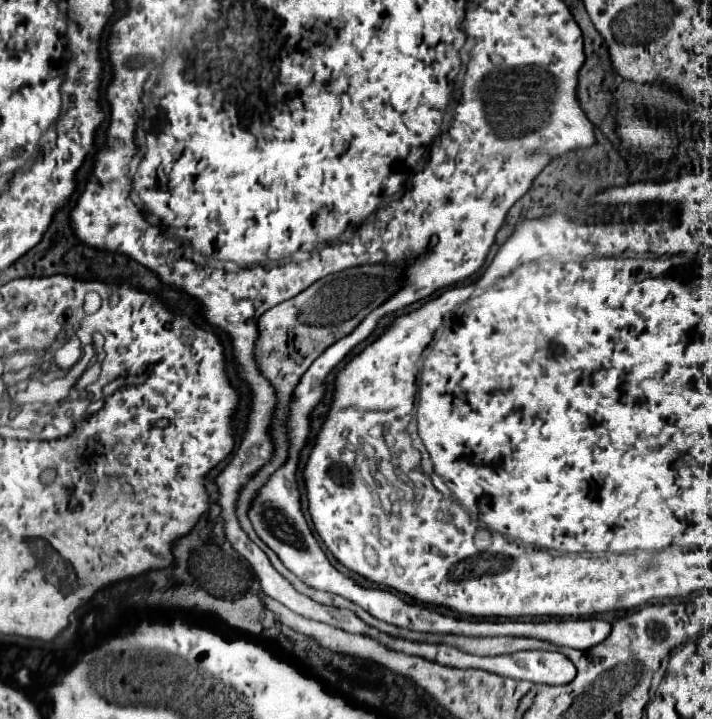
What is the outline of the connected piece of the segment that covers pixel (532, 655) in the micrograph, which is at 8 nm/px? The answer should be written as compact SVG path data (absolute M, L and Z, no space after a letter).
M517 651L513 653L513 679L531 683L565 685L575 679L575 665L557 651Z

